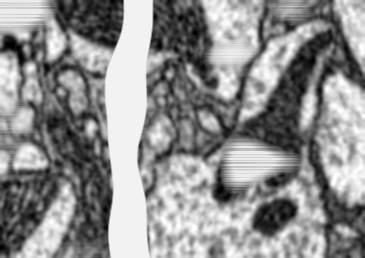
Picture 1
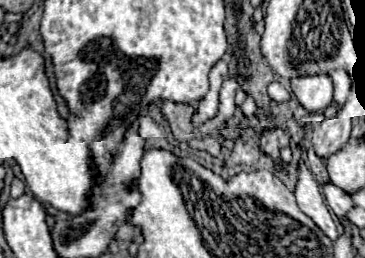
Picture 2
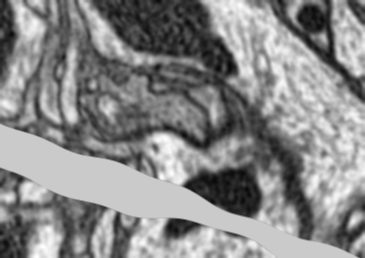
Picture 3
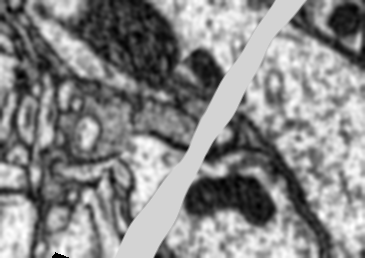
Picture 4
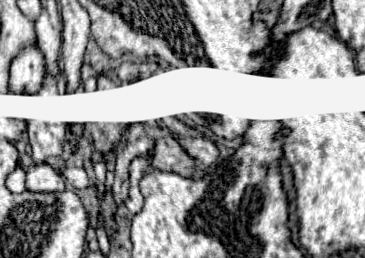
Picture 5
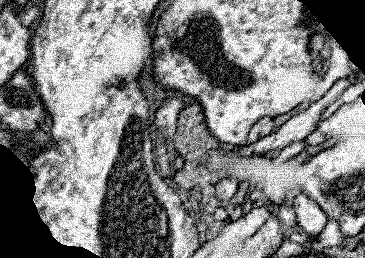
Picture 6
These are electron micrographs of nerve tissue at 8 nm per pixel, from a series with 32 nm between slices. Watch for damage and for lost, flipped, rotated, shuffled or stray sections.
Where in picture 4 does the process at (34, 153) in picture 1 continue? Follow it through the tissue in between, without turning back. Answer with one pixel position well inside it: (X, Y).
(9, 177)

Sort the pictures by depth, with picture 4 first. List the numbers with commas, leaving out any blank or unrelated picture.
4, 3, 6, 5, 2, 1

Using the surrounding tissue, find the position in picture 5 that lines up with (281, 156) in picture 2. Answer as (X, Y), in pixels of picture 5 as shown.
(93, 79)

